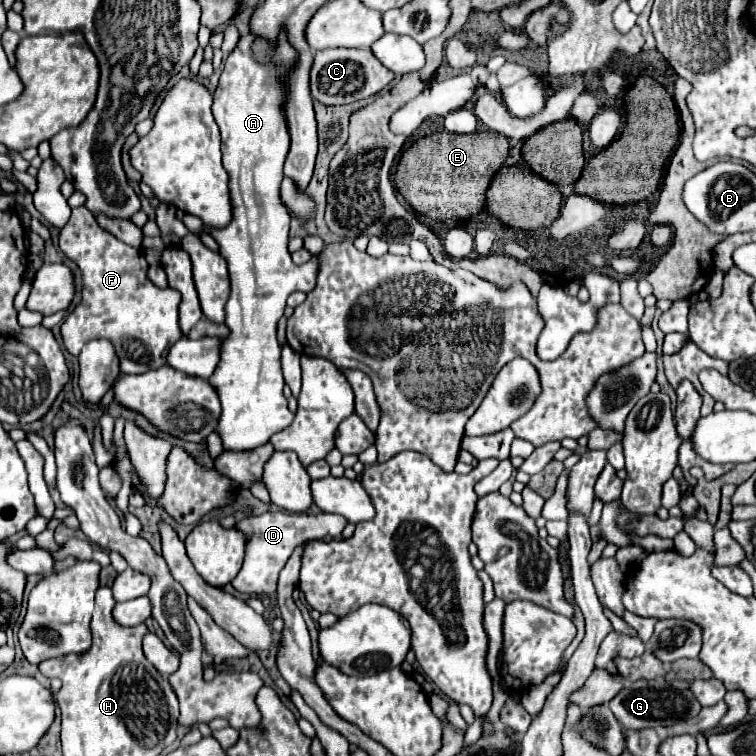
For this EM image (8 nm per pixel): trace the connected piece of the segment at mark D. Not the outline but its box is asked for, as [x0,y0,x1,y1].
[231,513,347,595]

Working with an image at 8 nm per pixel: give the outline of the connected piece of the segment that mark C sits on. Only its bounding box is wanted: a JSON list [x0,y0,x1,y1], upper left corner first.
[311,49,395,105]

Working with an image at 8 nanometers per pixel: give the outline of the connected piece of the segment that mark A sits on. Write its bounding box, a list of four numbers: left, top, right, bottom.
[203,33,317,451]

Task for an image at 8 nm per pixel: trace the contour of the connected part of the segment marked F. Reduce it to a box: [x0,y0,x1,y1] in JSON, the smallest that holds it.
[59,207,181,373]

